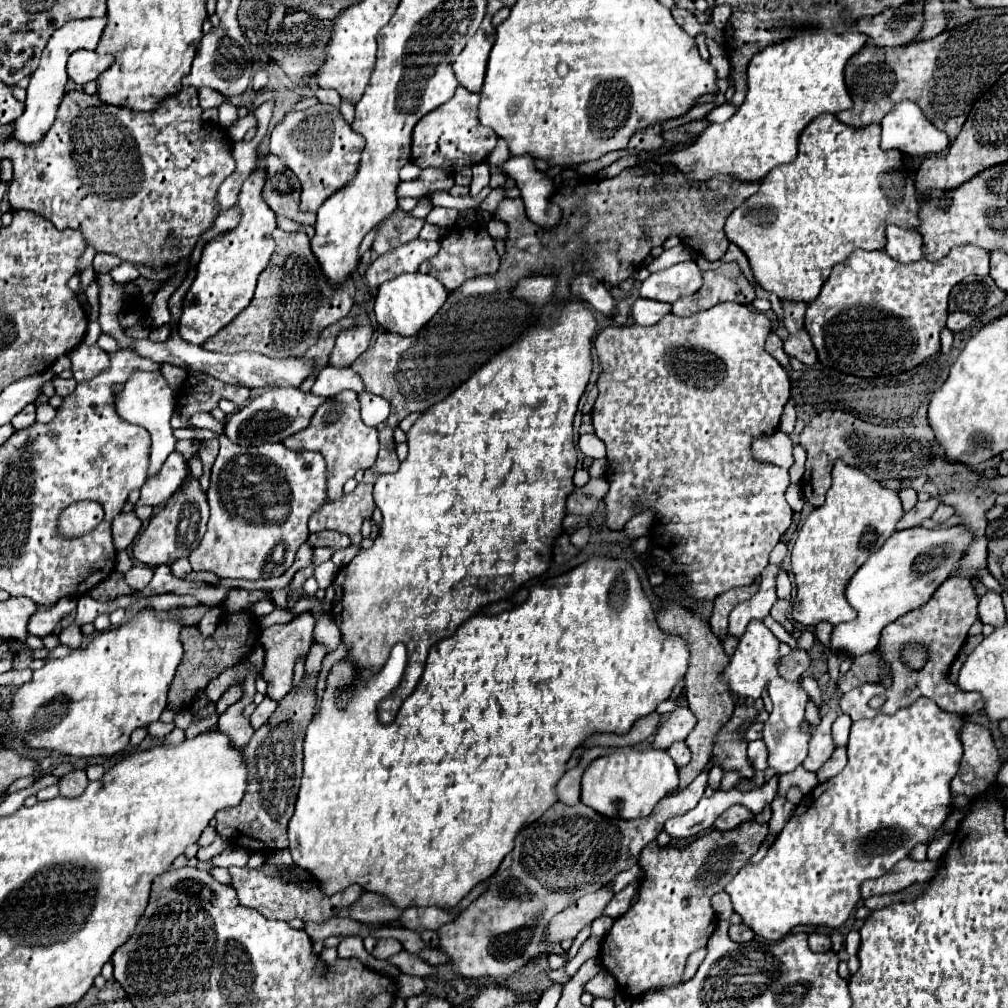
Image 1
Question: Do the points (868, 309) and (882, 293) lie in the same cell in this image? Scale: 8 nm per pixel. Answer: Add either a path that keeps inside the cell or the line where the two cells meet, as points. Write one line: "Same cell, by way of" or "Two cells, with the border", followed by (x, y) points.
Same cell, by way of (875, 301)

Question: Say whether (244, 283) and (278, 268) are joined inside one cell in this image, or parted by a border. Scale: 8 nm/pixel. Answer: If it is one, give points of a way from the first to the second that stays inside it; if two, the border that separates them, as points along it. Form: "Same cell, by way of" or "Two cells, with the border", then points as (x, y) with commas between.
Two cells, with the border (219, 332), (229, 325), (231, 321), (236, 320), (251, 304), (258, 278), (269, 264), (275, 252), (276, 243), (273, 233), (278, 226)

